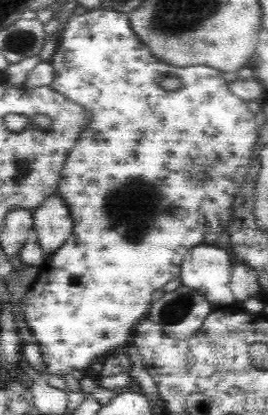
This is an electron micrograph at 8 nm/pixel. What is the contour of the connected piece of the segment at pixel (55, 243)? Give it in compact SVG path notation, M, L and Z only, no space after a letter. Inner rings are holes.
M58 193L33 211L33 229L37 231L38 243L46 255L72 239L73 227L69 207Z

